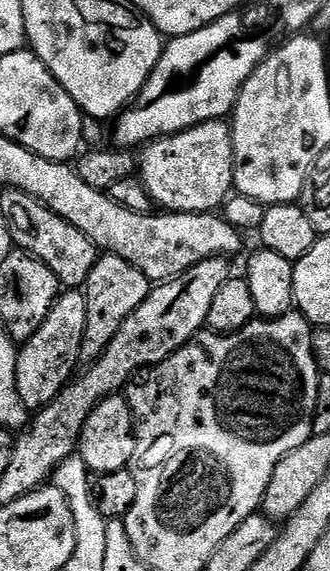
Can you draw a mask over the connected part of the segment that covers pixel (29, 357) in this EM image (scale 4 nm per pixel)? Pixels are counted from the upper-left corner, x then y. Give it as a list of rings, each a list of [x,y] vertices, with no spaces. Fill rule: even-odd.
[[[68,288],[50,308],[50,316],[42,320],[42,328],[19,347],[16,356],[16,391],[29,411],[49,406],[64,391],[73,377],[72,365],[77,365],[80,345],[86,332],[86,300],[76,288]]]

